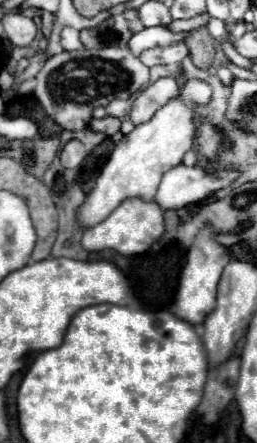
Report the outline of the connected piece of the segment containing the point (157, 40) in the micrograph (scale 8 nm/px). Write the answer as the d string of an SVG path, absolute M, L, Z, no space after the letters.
M155 26L155 28L145 28L141 32L137 32L131 40L129 40L129 50L139 56L143 50L147 48L155 48L155 46L169 46L173 42L181 42L185 38L185 32L175 34L171 32L167 26Z

